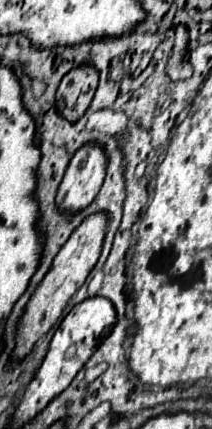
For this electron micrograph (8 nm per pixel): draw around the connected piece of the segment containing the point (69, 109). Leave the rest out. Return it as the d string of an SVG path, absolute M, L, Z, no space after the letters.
M91 65L71 69L63 77L57 89L57 101L55 101L57 113L65 117L69 123L79 121L91 105L91 99L97 89L97 81L99 81L99 73Z

